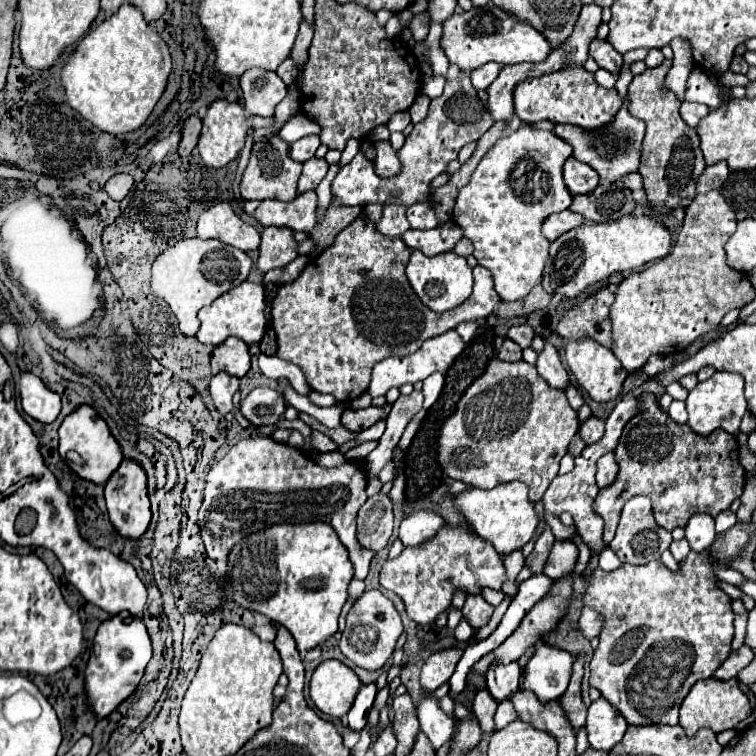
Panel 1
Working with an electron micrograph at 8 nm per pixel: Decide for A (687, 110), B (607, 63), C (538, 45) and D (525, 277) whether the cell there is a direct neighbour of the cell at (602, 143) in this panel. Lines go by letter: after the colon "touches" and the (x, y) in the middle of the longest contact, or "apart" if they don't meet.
A: apart
B: apart
C: apart
D: touches (564, 140)

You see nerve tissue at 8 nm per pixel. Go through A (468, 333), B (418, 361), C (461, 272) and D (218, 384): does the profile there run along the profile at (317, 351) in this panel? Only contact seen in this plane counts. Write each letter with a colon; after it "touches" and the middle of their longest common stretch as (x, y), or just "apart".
A: touches (462, 322)
B: touches (404, 356)
C: touches (421, 299)
D: apart

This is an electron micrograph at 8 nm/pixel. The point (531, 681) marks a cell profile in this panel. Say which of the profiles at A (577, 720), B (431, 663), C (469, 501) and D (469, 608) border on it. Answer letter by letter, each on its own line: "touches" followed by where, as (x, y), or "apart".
A: touches (569, 679)
B: apart
C: apart
D: apart

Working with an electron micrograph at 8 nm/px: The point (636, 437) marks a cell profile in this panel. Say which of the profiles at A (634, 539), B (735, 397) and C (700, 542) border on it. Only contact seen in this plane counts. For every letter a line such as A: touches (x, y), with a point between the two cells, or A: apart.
A: touches (652, 515)
B: touches (710, 432)
C: touches (699, 512)

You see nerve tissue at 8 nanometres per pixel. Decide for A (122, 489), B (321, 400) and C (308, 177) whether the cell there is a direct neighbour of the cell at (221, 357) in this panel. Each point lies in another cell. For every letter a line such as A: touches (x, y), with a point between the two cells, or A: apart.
A: apart
B: apart
C: apart

